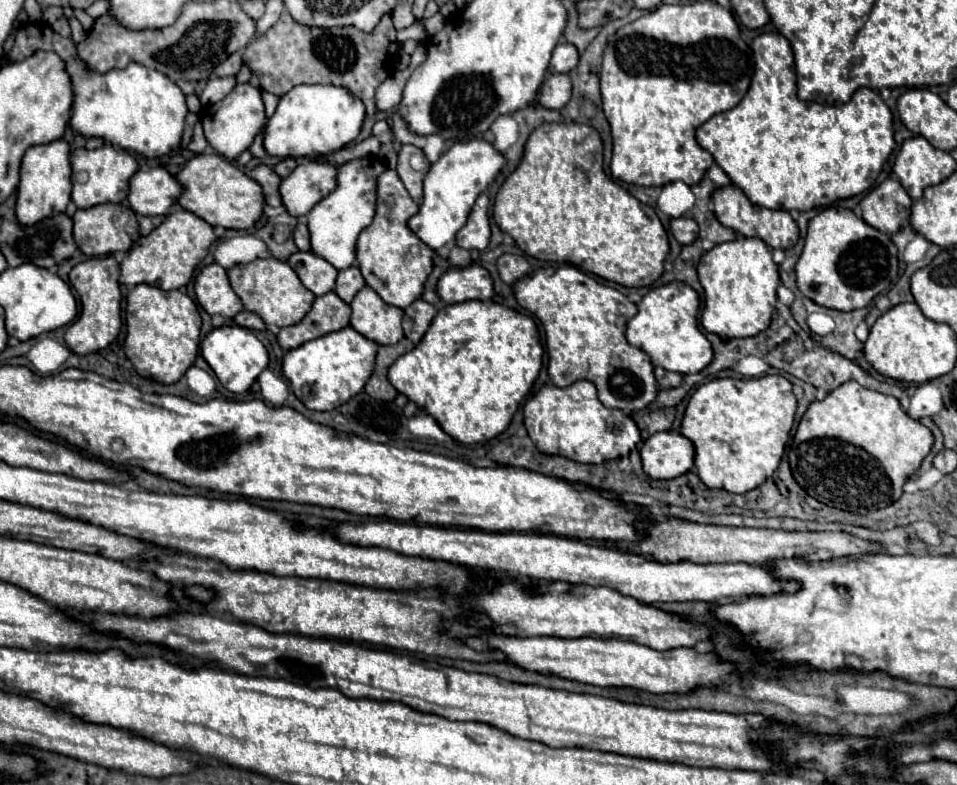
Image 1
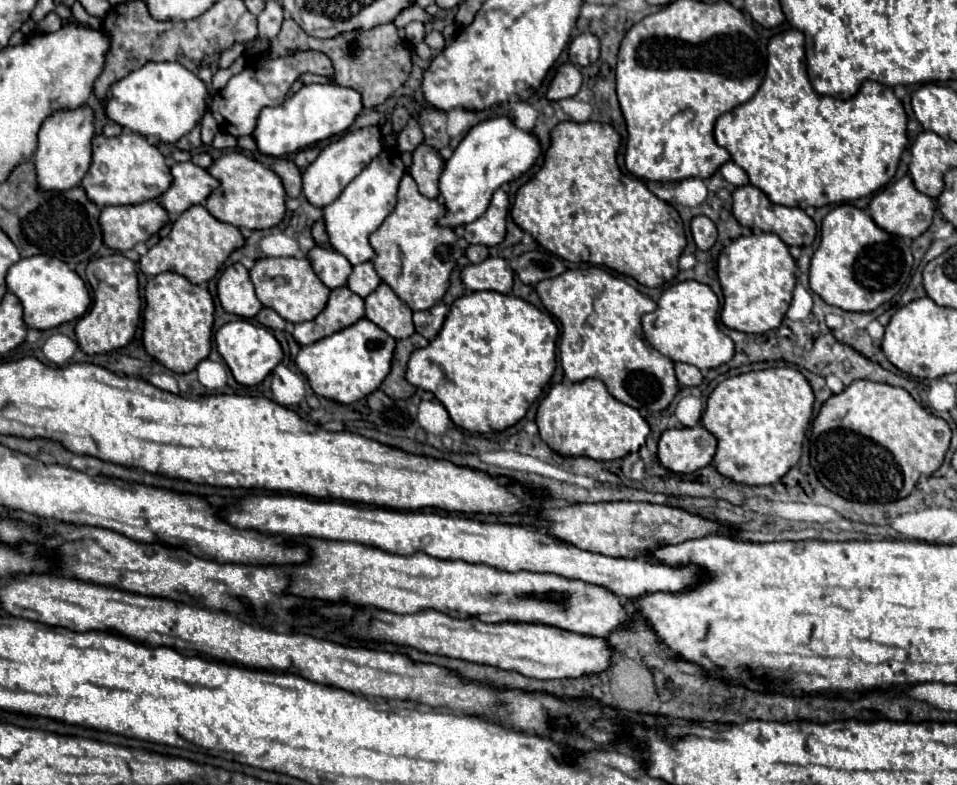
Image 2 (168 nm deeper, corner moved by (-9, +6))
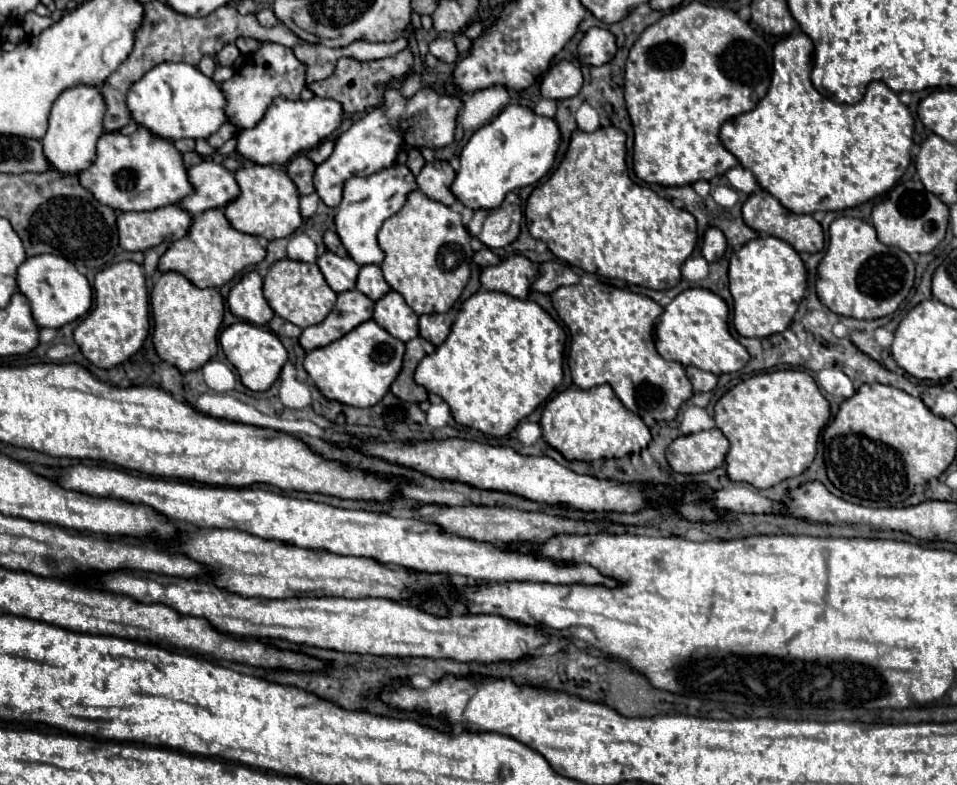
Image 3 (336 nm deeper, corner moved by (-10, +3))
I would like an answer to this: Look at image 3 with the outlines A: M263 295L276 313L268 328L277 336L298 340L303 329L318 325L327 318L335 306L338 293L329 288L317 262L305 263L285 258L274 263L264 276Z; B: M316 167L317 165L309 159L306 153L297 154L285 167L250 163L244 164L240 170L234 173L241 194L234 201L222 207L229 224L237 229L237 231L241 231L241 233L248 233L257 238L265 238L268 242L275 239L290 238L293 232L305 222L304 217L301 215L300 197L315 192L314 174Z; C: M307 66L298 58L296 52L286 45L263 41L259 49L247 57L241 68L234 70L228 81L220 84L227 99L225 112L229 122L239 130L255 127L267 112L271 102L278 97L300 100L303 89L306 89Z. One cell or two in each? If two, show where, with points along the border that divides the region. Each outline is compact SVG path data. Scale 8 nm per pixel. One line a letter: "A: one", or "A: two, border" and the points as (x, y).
A: two, border (275, 314), (289, 321), (302, 329)
B: two, border (285, 167), (286, 173), (301, 196)
C: one

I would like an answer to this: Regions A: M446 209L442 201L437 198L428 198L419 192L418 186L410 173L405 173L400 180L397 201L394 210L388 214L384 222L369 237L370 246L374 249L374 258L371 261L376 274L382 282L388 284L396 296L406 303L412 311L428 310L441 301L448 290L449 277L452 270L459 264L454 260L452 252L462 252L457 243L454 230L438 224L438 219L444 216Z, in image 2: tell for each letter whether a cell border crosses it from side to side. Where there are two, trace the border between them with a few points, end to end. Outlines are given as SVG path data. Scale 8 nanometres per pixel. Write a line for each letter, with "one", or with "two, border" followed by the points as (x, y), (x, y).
A: one

